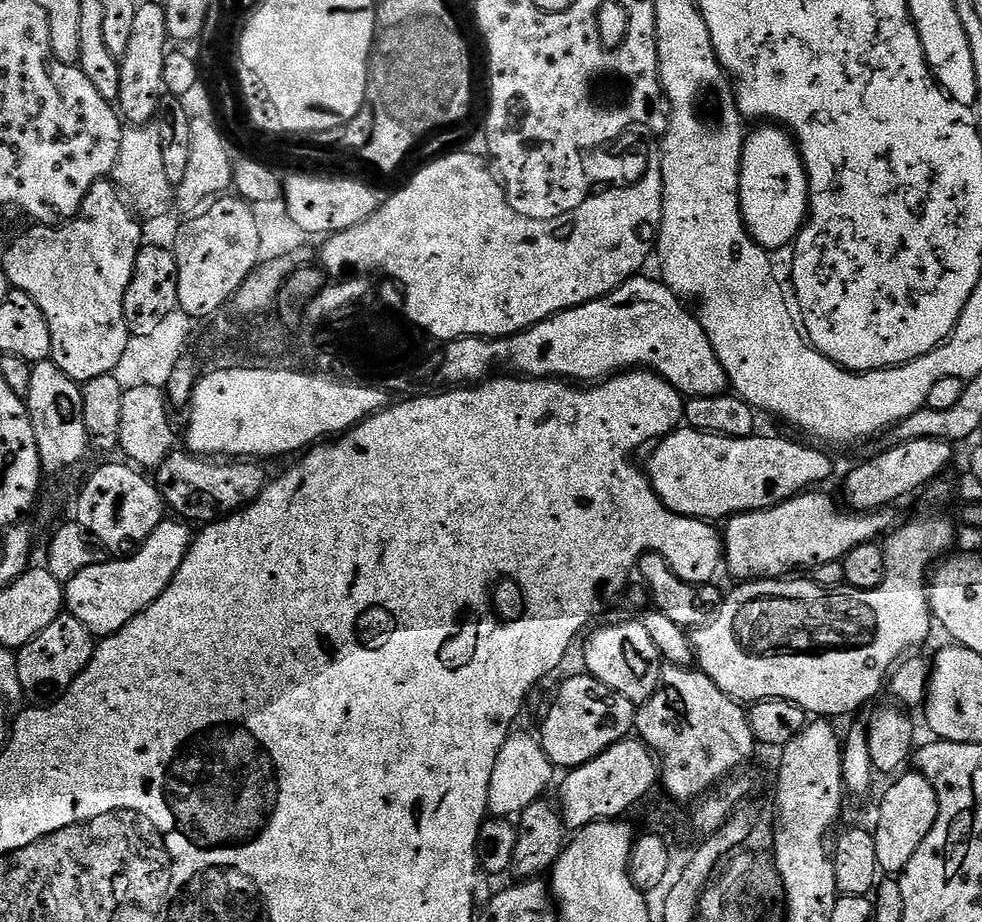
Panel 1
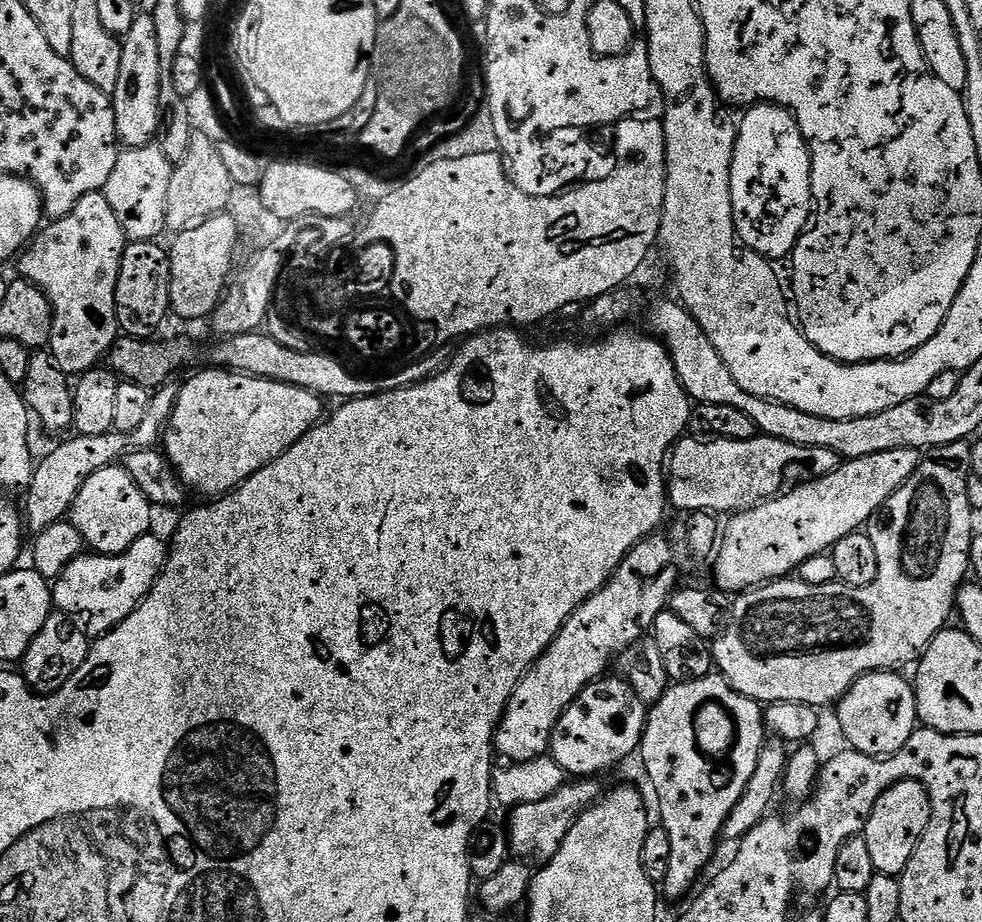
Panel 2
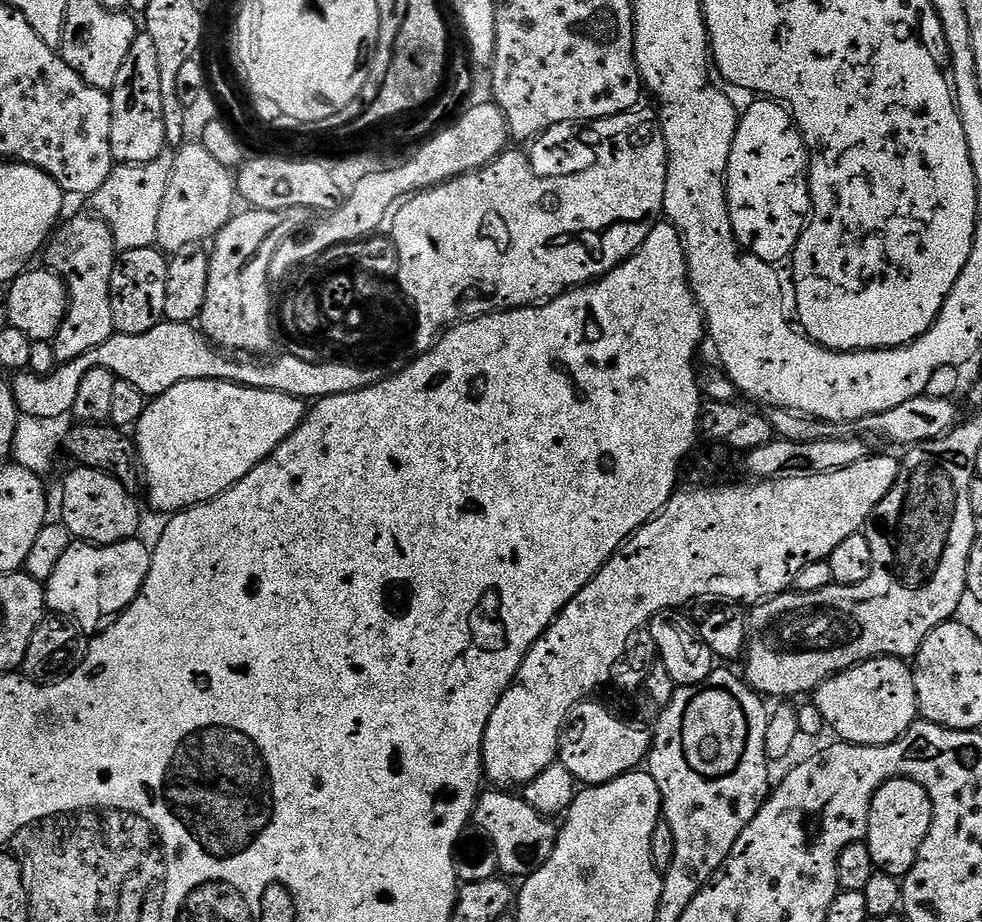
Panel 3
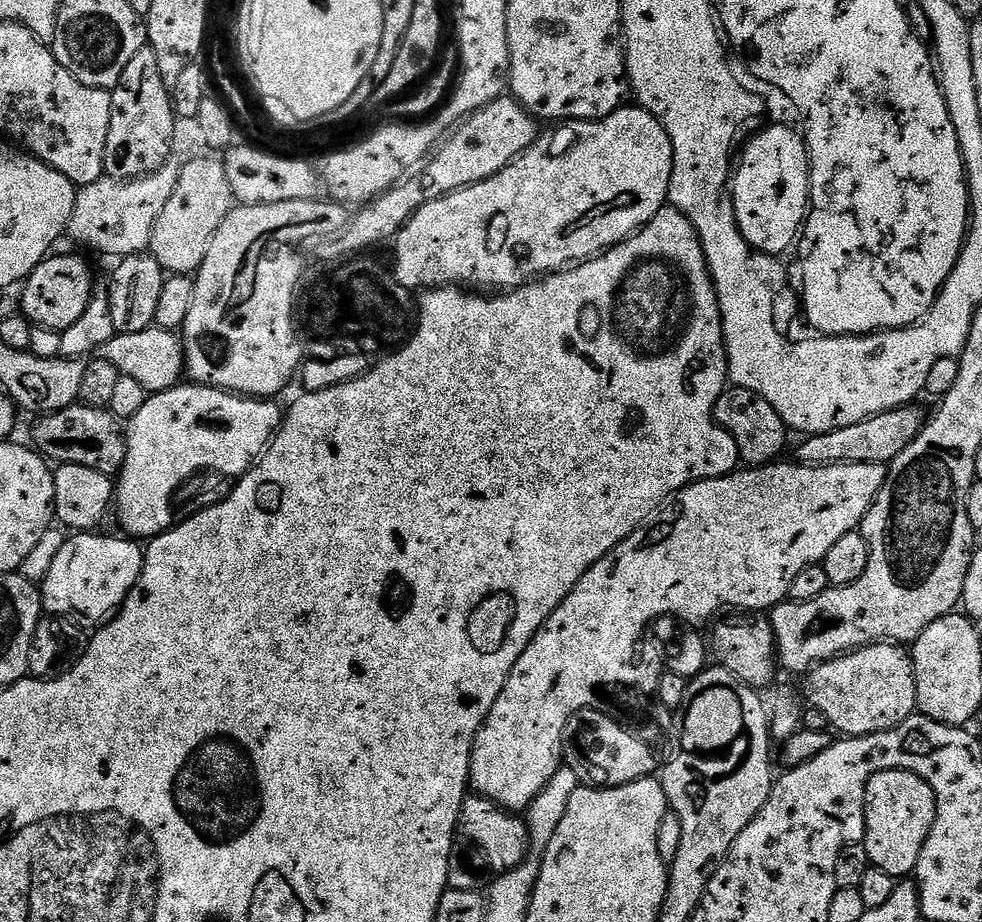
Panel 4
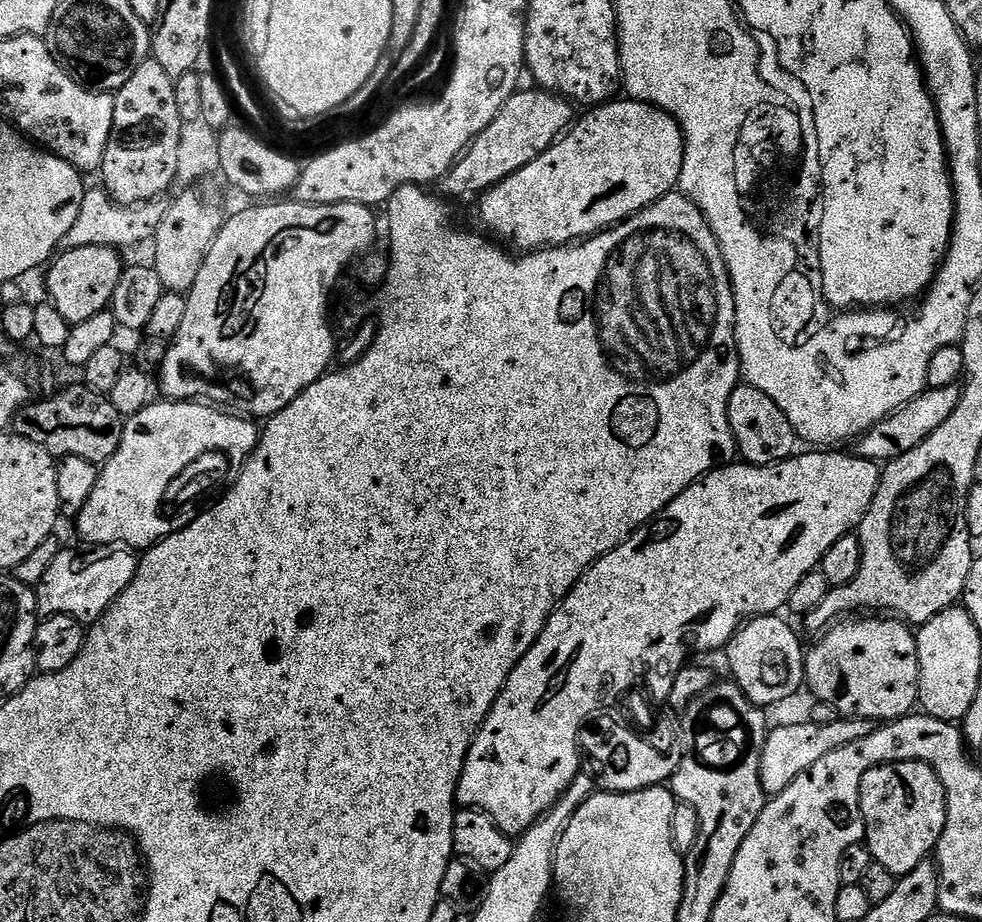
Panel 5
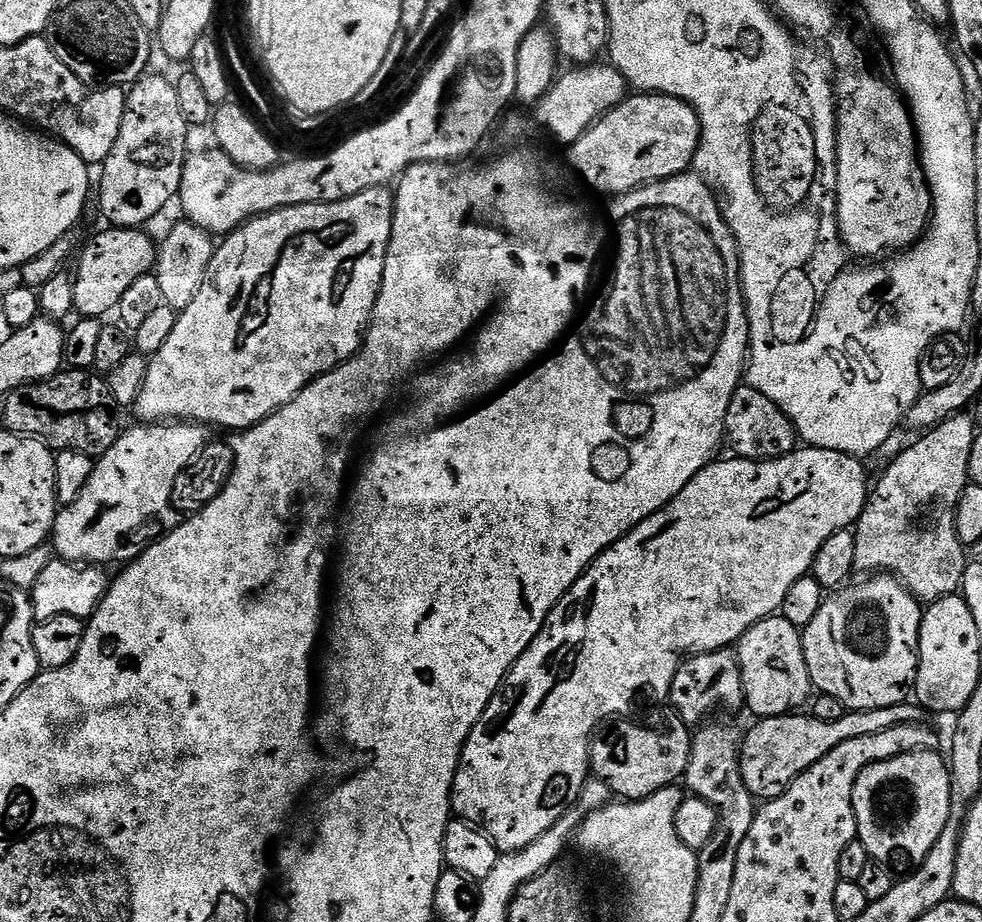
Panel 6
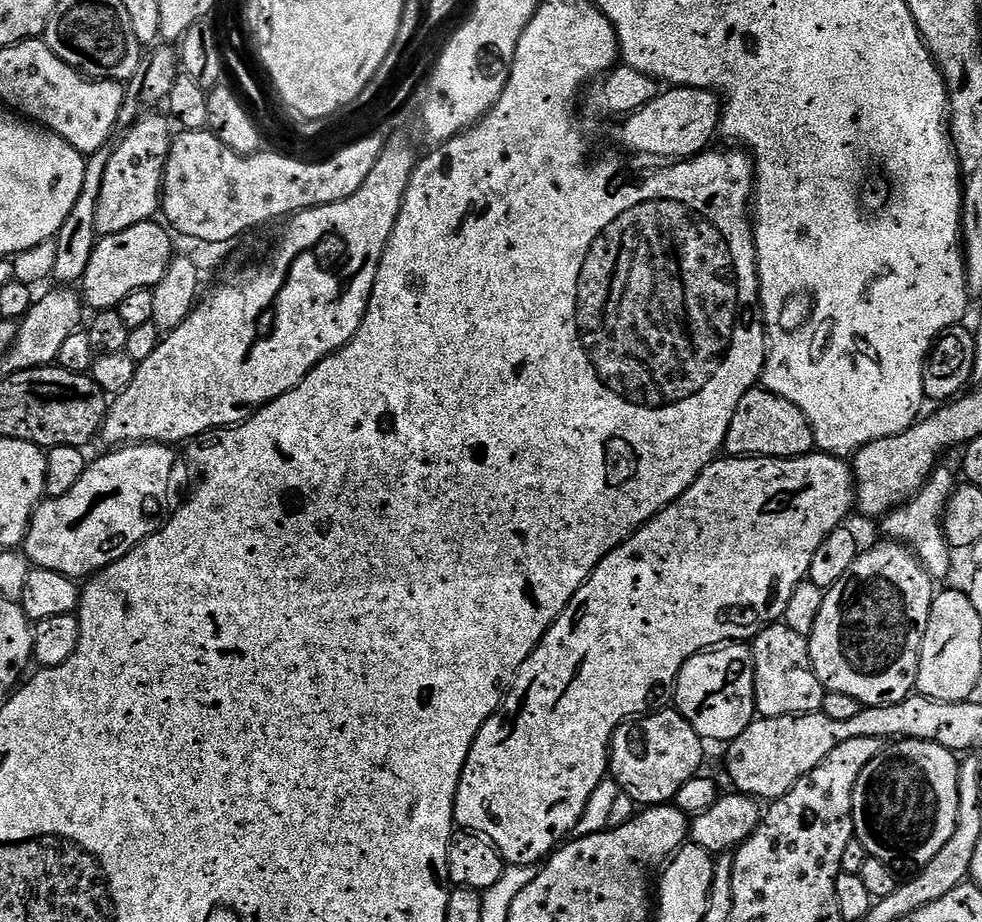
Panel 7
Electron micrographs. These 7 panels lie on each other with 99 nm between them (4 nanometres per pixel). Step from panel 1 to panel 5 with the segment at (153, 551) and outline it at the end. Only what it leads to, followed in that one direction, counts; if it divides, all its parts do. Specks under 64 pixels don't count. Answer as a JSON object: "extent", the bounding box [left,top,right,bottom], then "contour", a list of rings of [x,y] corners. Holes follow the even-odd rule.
{"extent":[34,546,138,626],"contour":[[[104,546],[99,550],[84,551],[88,552],[75,552],[65,547],[54,562],[50,562],[50,570],[42,574],[40,583],[34,588],[36,607],[41,617],[66,614],[85,626],[91,626],[120,597],[122,590],[130,586],[138,560],[129,549],[120,546],[113,550]]]}

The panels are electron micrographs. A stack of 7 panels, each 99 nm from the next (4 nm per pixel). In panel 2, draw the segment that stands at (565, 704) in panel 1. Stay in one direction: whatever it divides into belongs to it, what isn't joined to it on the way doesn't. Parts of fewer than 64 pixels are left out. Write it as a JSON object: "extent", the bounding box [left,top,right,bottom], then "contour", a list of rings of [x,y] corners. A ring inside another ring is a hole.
{"extent":[550,678,646,778],"contour":[[[601,678],[582,690],[578,698],[562,714],[558,726],[552,735],[550,755],[562,766],[562,770],[572,778],[596,778],[599,772],[608,772],[615,764],[620,764],[628,755],[635,753],[640,747],[640,740],[644,737],[646,723],[646,705],[632,695],[627,683],[623,679],[608,680]]]}

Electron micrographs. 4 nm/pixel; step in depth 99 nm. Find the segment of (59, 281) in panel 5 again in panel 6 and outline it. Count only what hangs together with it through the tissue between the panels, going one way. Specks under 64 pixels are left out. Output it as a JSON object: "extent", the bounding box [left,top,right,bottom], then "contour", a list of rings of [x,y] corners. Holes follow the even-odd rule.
{"extent":[72,226,157,318],"contour":[[[111,226],[105,227],[105,232],[100,232],[96,237],[93,238],[92,241],[89,242],[88,245],[85,246],[84,249],[80,252],[80,261],[76,264],[76,272],[74,271],[74,279],[72,282],[72,289],[74,290],[74,302],[76,303],[75,311],[79,313],[81,317],[84,318],[104,318],[104,315],[107,312],[115,313],[120,306],[120,299],[122,298],[122,294],[126,294],[127,288],[138,278],[142,278],[143,276],[149,275],[155,269],[156,266],[156,250],[157,245],[152,244],[152,240],[147,236],[147,231],[141,230],[139,228],[113,228]]]}

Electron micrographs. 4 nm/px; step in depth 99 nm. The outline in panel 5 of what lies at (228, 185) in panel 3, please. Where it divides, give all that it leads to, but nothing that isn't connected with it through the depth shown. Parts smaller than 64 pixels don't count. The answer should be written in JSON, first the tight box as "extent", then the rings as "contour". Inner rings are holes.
{"extent":[154,186,226,294],"contour":[[[195,186],[179,193],[176,201],[165,207],[164,217],[154,237],[156,244],[156,261],[154,267],[158,278],[162,278],[162,286],[170,292],[187,294],[198,282],[198,270],[202,270],[202,262],[206,262],[206,254],[210,246],[214,246],[214,238],[222,230],[226,219],[224,200],[216,188]]]}

